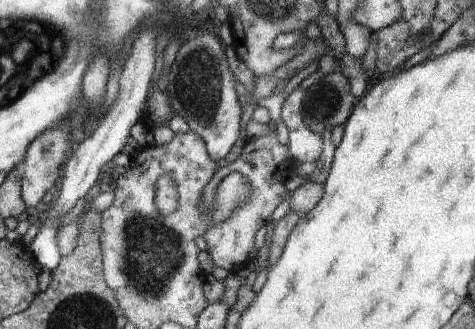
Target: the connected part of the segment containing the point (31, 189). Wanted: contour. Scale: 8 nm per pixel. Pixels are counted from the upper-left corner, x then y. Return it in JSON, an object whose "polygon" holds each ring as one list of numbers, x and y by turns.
{"polygon":[[69,125,53,128,53,131,44,131,42,136,39,136,33,143,30,144,26,153,26,158,21,167,18,168,21,184,21,193,24,206,35,207,42,201,43,197,49,190,58,187,61,179,61,166,65,163,65,152,71,150]]}

